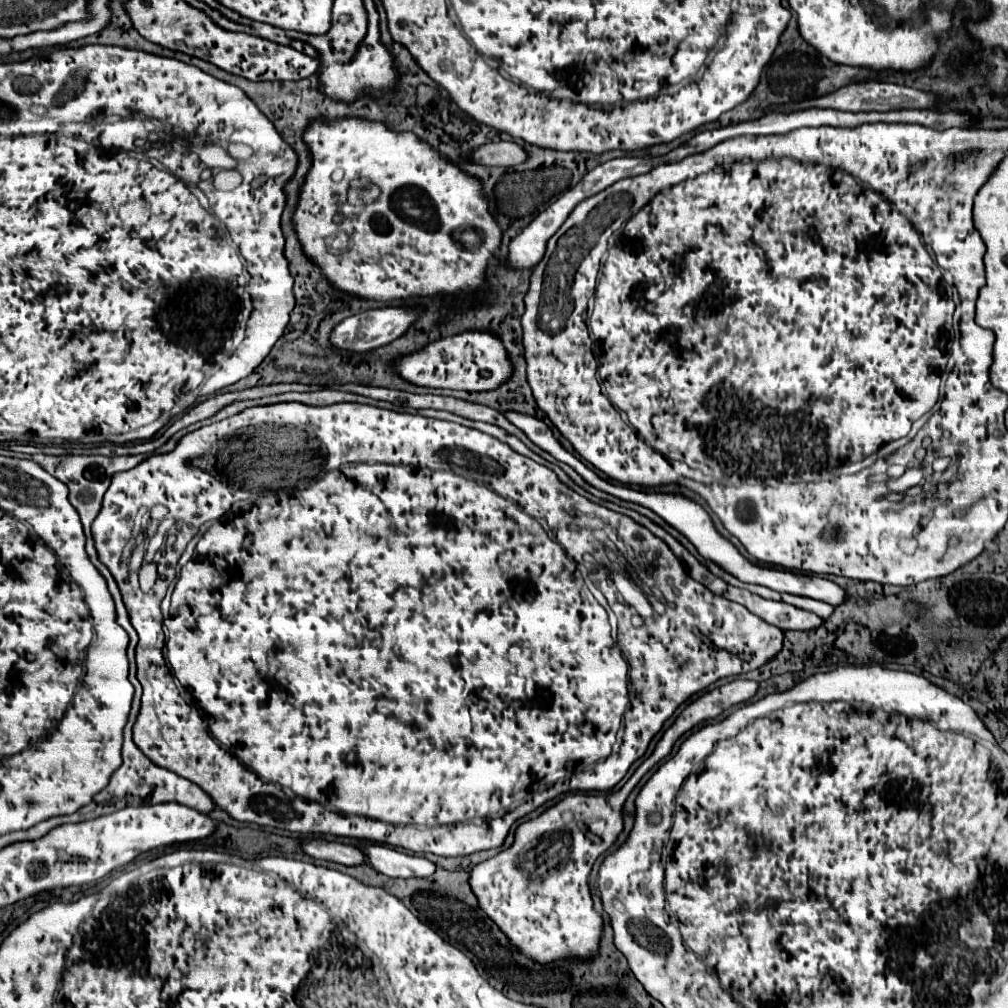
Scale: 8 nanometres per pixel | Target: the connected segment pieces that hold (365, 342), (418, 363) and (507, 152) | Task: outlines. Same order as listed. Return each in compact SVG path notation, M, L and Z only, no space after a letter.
M383 307L383 309L371 309L365 311L361 315L353 315L345 321L341 321L333 331L331 331L331 345L337 349L345 349L345 351L355 351L355 353L367 353L373 351L377 347L383 347L387 343L391 343L393 339L401 337L407 327L417 319L419 311L405 311L405 309L397 309L397 307Z
M465 331L435 343L429 343L425 349L415 351L407 357L397 359L397 373L421 387L437 389L461 389L461 391L489 391L499 387L507 377L511 377L511 361L499 337L491 333Z
M499 141L475 149L471 159L481 165L517 165L527 159L527 153L515 143Z

